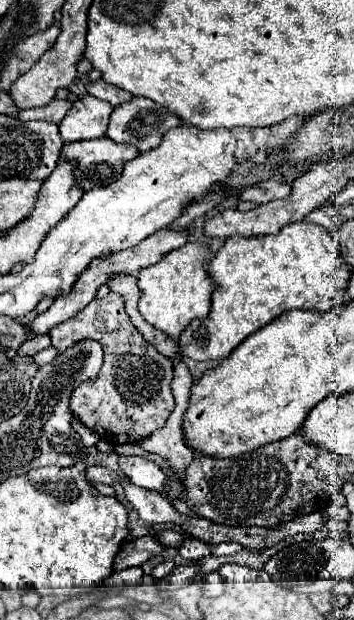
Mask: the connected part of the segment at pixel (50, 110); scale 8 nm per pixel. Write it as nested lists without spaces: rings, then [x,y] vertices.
[[[53,99],[51,103],[43,105],[43,107],[35,107],[35,109],[25,109],[19,111],[17,117],[19,121],[33,121],[33,119],[41,119],[41,121],[53,121],[53,123],[61,123],[61,119],[65,117],[65,113],[71,109],[71,101],[59,101]]]

